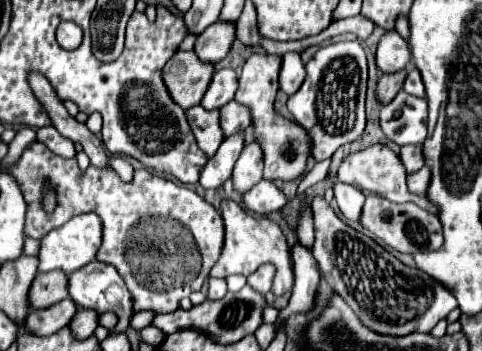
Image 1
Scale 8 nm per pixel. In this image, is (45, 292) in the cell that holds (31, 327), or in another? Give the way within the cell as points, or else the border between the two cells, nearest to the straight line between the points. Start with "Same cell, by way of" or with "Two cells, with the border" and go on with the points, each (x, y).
Two cells, with the border (31, 309), (37, 310), (49, 308), (50, 306), (53, 306), (54, 304), (57, 304), (58, 302), (61, 302), (62, 300), (65, 300), (68, 297)

